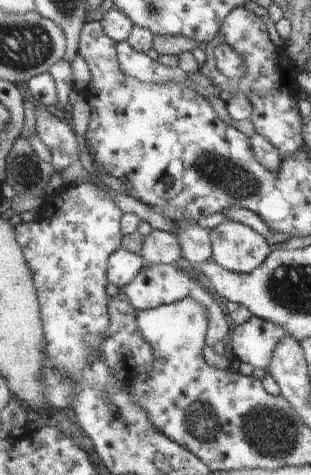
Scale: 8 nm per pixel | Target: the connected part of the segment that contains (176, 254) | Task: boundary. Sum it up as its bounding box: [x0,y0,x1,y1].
[141,230,183,264]

